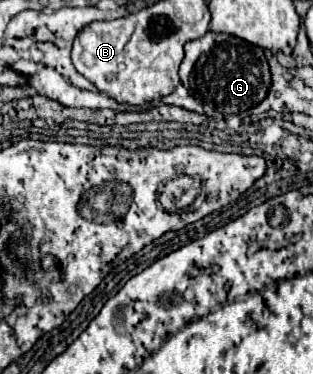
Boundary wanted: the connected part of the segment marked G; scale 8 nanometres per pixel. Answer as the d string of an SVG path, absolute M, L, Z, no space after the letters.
M212 33L188 41L184 45L184 61L180 63L180 81L192 97L214 107L222 115L248 111L262 103L270 91L270 69L264 49L250 45L238 37Z

